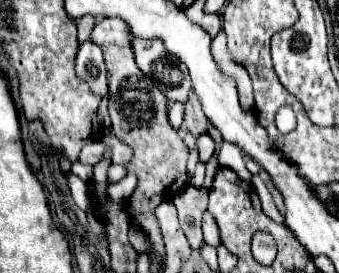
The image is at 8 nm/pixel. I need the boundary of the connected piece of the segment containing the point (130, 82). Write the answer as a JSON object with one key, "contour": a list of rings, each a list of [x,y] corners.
{"contour":[[[100,17],[98,23],[94,25],[92,41],[102,47],[104,61],[106,61],[106,67],[108,67],[108,81],[110,81],[108,113],[110,113],[110,119],[112,119],[114,135],[118,139],[126,141],[134,149],[134,157],[126,165],[126,171],[134,171],[138,175],[138,187],[136,187],[136,191],[132,193],[132,197],[128,201],[128,213],[138,221],[138,225],[144,229],[144,233],[152,239],[156,253],[164,255],[164,243],[162,243],[162,237],[160,237],[160,231],[158,231],[158,223],[156,223],[156,217],[154,217],[154,207],[158,203],[162,203],[168,193],[176,193],[188,185],[188,171],[186,167],[188,149],[184,147],[178,131],[172,129],[172,125],[168,121],[168,101],[166,101],[164,93],[158,89],[154,79],[150,79],[148,75],[144,75],[140,71],[140,67],[134,61],[134,51],[132,51],[130,31],[126,29],[126,21],[118,19],[118,17]]]}

